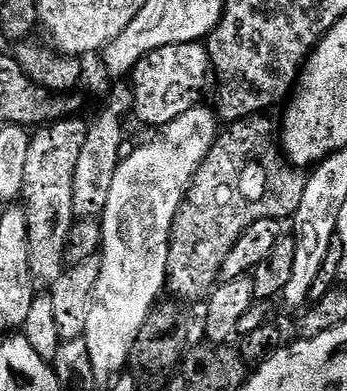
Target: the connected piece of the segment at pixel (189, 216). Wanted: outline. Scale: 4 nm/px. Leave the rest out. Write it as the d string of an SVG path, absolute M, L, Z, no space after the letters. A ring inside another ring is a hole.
M254 117L252 119L240 119L237 123L230 123L218 134L217 139L213 143L212 149L207 153L206 159L199 165L198 171L194 174L193 182L188 188L185 200L181 203L181 208L177 211L177 216L173 222L171 229L171 237L169 238L169 273L167 276L167 291L174 300L181 299L201 299L204 300L209 292L217 286L221 278L221 270L223 269L223 261L227 261L227 253L231 253L231 249L235 245L235 241L239 241L239 237L251 225L255 225L255 221L263 221L264 219L279 219L282 221L292 220L299 207L299 203L303 198L303 189L307 178L304 170L298 169L290 165L275 150L275 123L269 117Z

